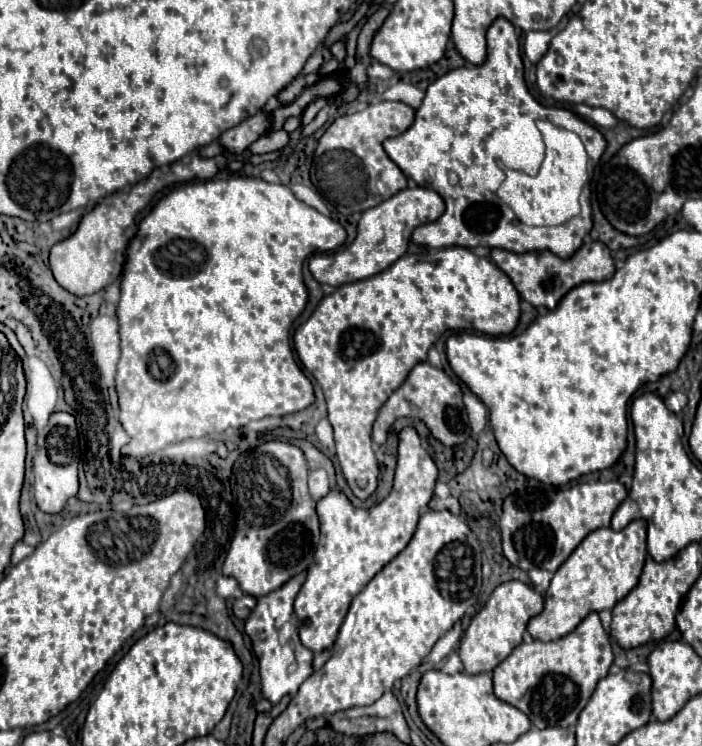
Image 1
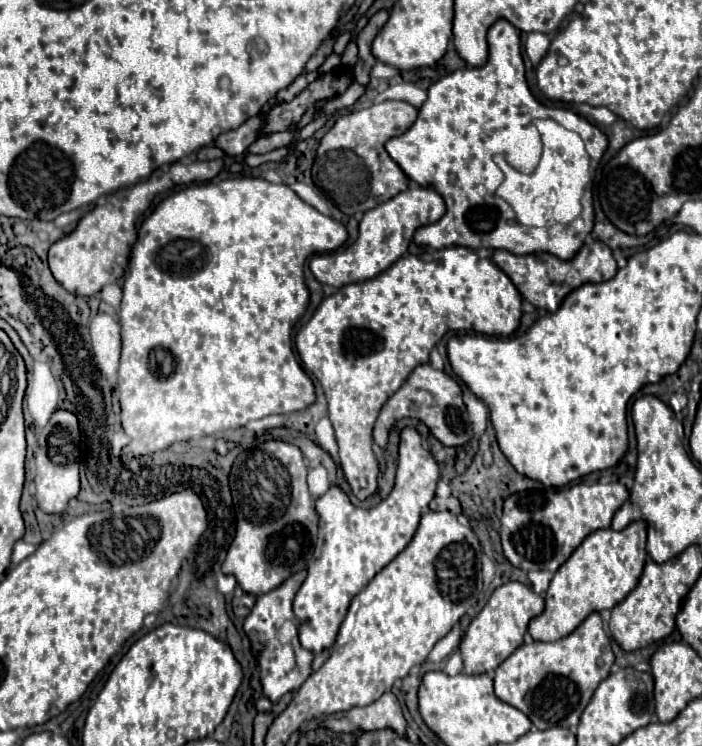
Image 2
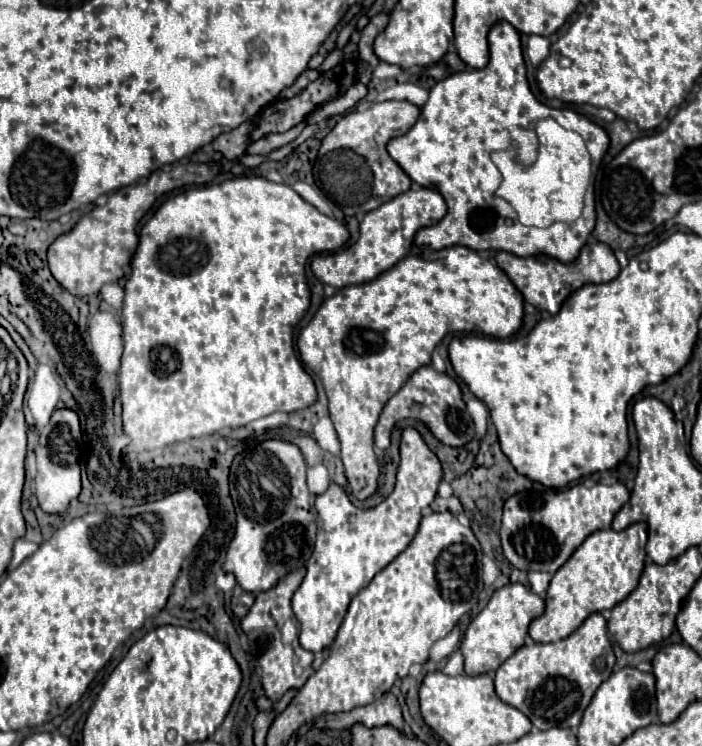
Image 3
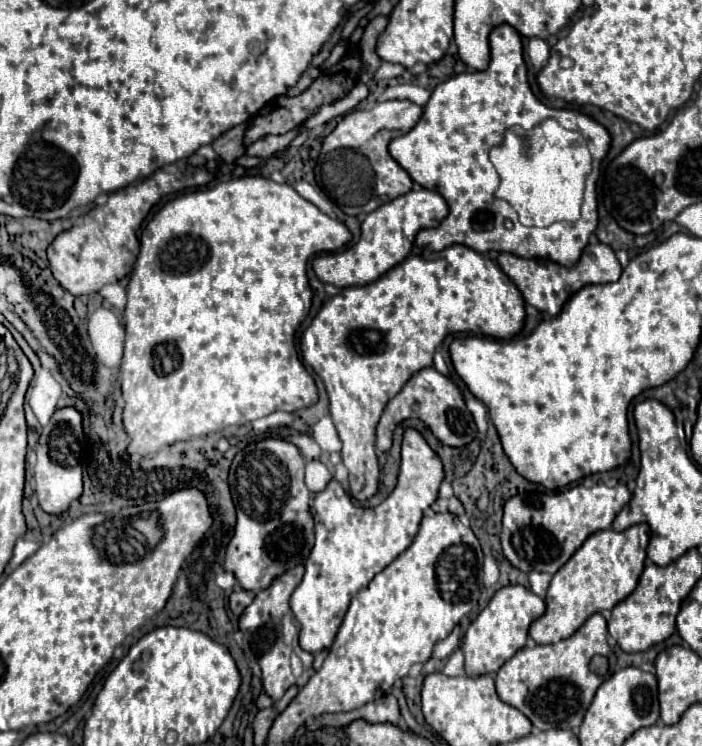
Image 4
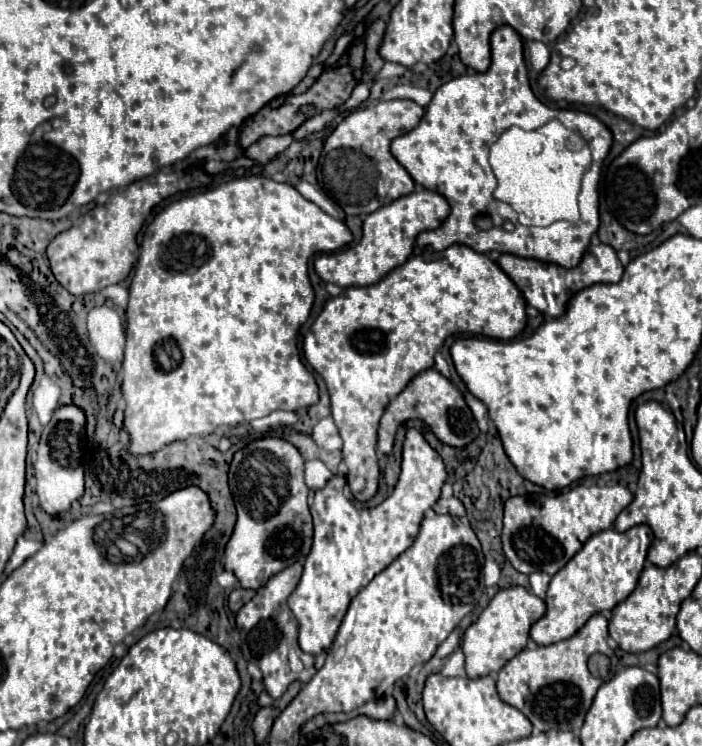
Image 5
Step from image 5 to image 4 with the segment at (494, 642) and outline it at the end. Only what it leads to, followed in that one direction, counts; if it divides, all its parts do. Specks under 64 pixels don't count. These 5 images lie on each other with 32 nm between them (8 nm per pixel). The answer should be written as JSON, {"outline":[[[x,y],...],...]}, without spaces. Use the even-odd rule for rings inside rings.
{"outline":[[[516,584],[516,586],[500,588],[492,596],[490,604],[478,614],[478,618],[468,626],[464,634],[460,648],[466,658],[466,674],[480,676],[480,674],[496,672],[508,658],[512,658],[526,644],[530,624],[536,618],[540,618],[544,610],[546,610],[544,600],[524,586]]]}

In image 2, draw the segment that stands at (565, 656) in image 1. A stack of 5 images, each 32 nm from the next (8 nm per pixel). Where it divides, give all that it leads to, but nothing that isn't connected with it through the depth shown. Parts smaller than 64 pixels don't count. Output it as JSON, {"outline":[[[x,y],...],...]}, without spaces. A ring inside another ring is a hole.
{"outline":[[[592,612],[572,634],[556,640],[556,642],[532,642],[518,646],[498,668],[494,674],[494,692],[500,700],[506,704],[512,704],[514,708],[528,714],[530,722],[538,730],[546,730],[552,726],[570,728],[576,726],[580,720],[580,712],[584,710],[584,704],[592,698],[592,692],[596,690],[596,684],[604,680],[604,676],[610,674],[610,666],[614,664],[614,654],[610,648],[610,638],[604,632],[602,618],[598,612]]]}

